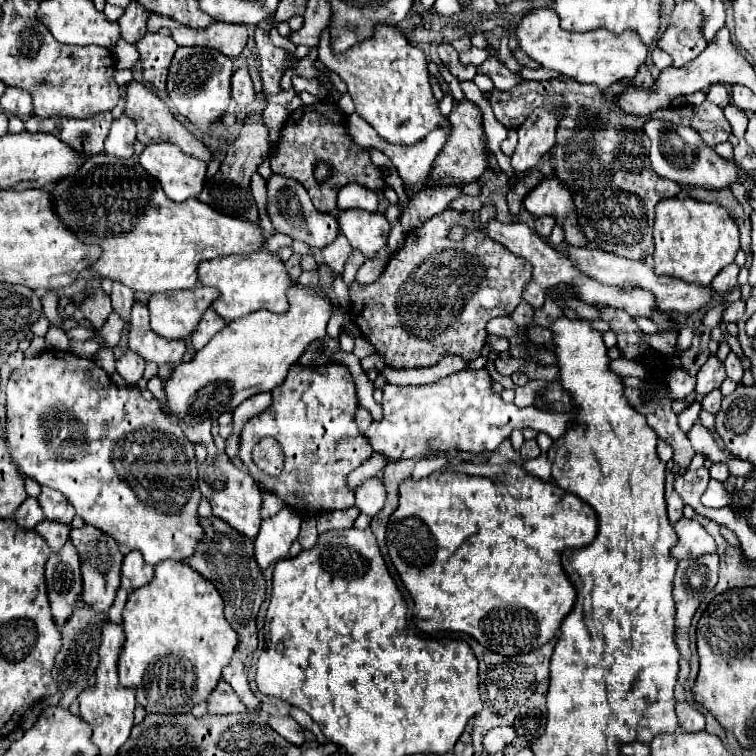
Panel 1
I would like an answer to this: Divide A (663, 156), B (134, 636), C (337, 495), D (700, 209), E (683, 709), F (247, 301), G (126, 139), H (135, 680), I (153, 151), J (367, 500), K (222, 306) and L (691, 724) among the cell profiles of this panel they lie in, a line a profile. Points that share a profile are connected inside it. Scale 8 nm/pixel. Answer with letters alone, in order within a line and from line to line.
A
B H
C
D
E L
F K
G
I
J

